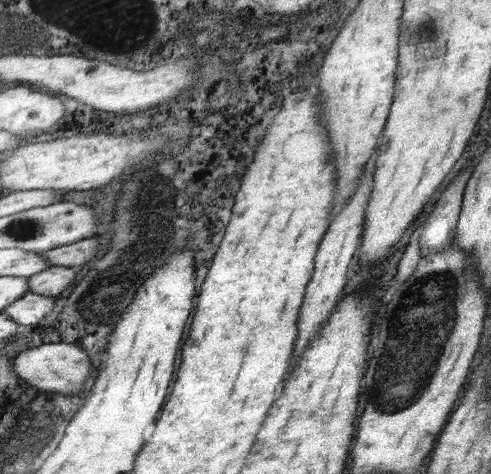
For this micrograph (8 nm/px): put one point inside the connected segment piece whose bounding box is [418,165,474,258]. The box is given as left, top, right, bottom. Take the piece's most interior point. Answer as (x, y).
(439, 231)

